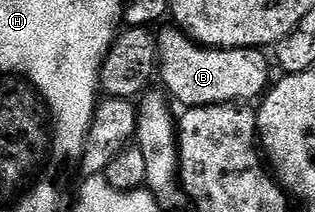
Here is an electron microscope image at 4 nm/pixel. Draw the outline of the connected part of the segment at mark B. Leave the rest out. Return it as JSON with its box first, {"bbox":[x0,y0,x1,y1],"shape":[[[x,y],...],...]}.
{"bbox":[156,25,270,109],"shape":[[[169,25],[169,27],[166,28],[164,32],[162,33],[159,32],[159,34],[156,35],[156,45],[158,48],[159,82],[161,81],[164,82],[164,84],[162,84],[163,90],[167,92],[167,94],[171,96],[173,100],[175,100],[174,98],[176,98],[177,101],[181,103],[182,105],[181,108],[187,109],[189,107],[213,107],[214,105],[218,105],[219,103],[230,103],[233,105],[240,105],[240,104],[243,104],[245,101],[252,101],[248,99],[257,98],[256,100],[259,100],[261,96],[263,96],[265,92],[269,90],[270,78],[268,79],[268,63],[270,67],[270,59],[269,59],[269,56],[268,56],[268,59],[266,56],[264,56],[267,54],[265,54],[263,50],[253,49],[250,47],[236,47],[234,48],[233,51],[231,51],[230,49],[226,49],[225,47],[221,47],[219,49],[213,49],[211,47],[202,47],[193,43],[192,40],[187,38],[184,32],[181,31],[180,28],[175,25]]]}

